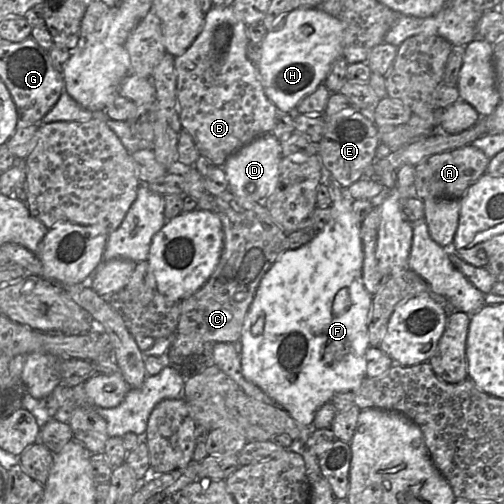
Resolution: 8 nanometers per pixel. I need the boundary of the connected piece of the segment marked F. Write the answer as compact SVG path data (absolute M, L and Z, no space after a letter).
M331 175L327 178L327 187L331 197L331 219L326 226L317 231L315 236L307 244L297 249L285 250L276 262L265 273L256 290L254 299L249 307L244 320L241 334L242 355L241 355L241 370L246 380L258 386L272 401L284 409L300 427L300 440L302 447L302 457L305 462L306 471L312 483L312 478L318 478L320 467L318 457L307 449L307 440L312 431L316 428L313 426L313 419L316 411L325 403L330 402L331 398L340 392L355 392L363 379L366 377L366 351L370 347L368 335L368 316L371 308L373 295L370 294L364 284L362 278L363 268L363 244L361 240L361 222L352 210L352 202L348 189L342 187Z

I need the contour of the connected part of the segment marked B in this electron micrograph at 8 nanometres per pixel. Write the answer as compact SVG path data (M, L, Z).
M212 6L205 13L203 29L187 51L174 58L176 91L182 129L193 138L199 154L215 166L225 164L238 149L264 134L271 133L278 113L268 99L257 68L246 56L246 24L239 20L232 6Z

